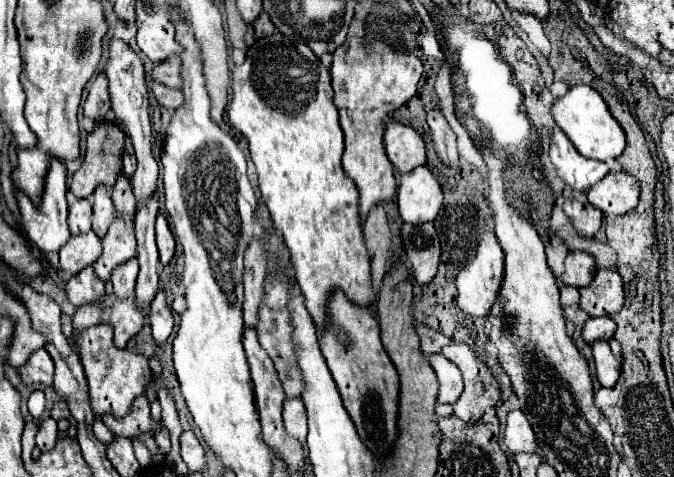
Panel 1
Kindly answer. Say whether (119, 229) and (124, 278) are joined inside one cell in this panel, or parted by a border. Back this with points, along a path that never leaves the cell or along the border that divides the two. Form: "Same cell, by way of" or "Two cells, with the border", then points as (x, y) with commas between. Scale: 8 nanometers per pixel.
Two cells, with the border (111, 282), (112, 272), (118, 266), (124, 265), (124, 262), (129, 262), (132, 258), (136, 257)

